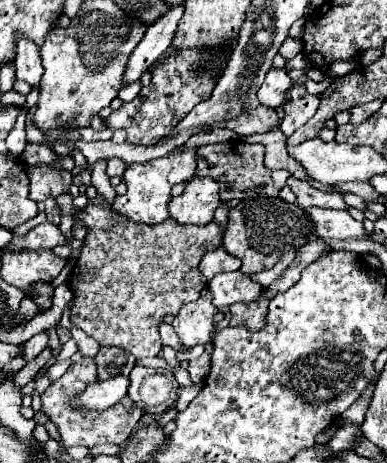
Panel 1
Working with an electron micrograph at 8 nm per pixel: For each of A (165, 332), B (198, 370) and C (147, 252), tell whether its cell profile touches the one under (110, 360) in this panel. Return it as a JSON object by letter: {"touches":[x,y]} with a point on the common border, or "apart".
{"A":"apart","B":"apart","C":{"touches":[120,347]}}

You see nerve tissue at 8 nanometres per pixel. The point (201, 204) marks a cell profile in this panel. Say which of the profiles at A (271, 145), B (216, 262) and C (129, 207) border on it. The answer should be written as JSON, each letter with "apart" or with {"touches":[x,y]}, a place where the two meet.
{"A":"apart","B":"apart","C":{"touches":[168,207]}}

